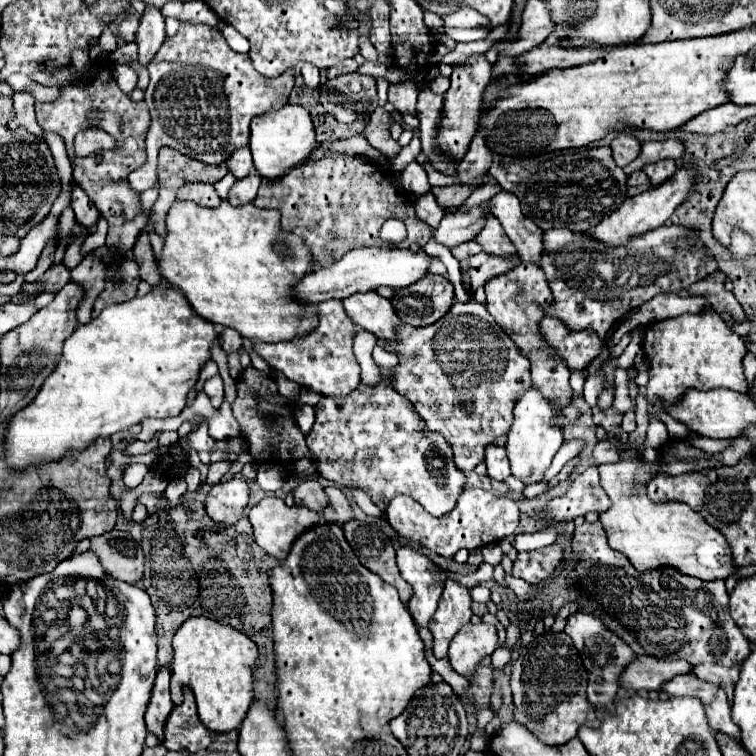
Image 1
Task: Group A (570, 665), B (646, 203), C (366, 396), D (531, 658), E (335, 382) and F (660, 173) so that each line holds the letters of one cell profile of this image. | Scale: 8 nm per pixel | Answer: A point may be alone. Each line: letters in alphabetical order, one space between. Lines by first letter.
A D
B
C
E
F

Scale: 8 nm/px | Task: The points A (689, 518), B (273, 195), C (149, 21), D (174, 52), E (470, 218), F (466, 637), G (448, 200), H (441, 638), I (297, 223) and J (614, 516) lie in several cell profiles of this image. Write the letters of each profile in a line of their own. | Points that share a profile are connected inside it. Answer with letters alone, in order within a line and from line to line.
A J
B I
C
D
E
F
G
H

